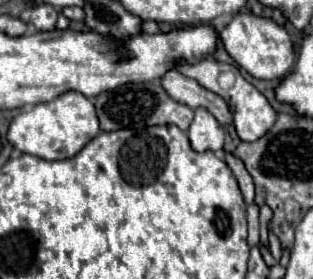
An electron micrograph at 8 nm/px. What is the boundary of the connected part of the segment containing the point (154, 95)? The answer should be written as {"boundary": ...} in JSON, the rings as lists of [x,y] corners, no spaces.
{"boundary":[[[130,83],[130,85],[122,85],[114,91],[102,93],[94,99],[96,105],[96,113],[100,119],[100,129],[102,131],[116,131],[120,127],[128,127],[128,129],[144,129],[150,125],[176,125],[182,131],[186,131],[194,119],[194,111],[184,105],[174,101],[160,83]]]}

